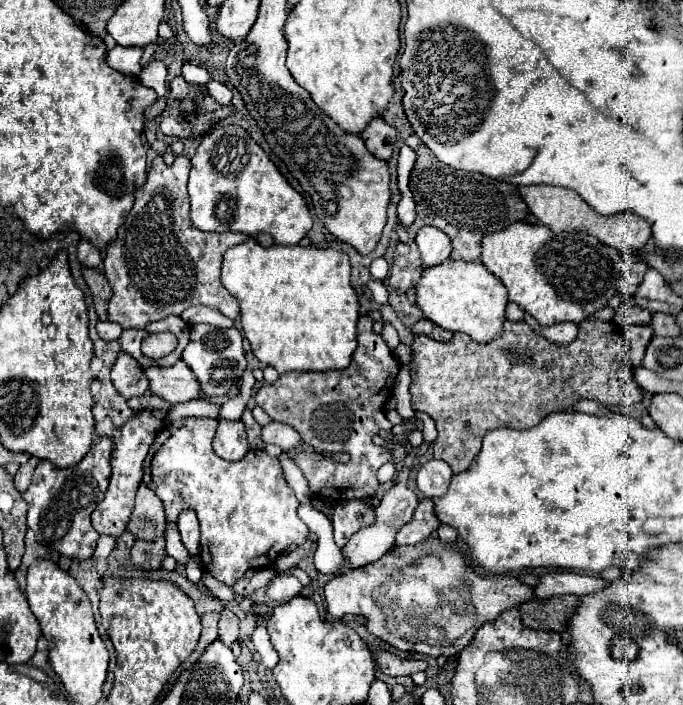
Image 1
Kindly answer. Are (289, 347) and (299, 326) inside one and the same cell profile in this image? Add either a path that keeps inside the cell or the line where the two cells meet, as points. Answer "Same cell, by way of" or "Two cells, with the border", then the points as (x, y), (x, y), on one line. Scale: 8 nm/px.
Same cell, by way of (284, 339)

